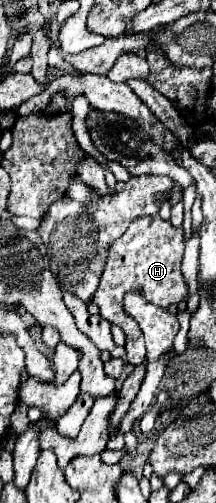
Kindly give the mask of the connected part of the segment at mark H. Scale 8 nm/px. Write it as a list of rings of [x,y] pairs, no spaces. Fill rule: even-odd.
[[[146,215],[132,221],[126,233],[110,247],[108,263],[92,301],[98,305],[104,319],[108,319],[112,325],[118,325],[126,333],[126,361],[132,365],[146,361],[146,347],[136,319],[124,311],[124,295],[128,291],[140,291],[140,295],[156,307],[170,307],[188,301],[188,283],[180,269],[184,247],[182,226],[174,227],[170,221],[164,221],[158,215]]]

